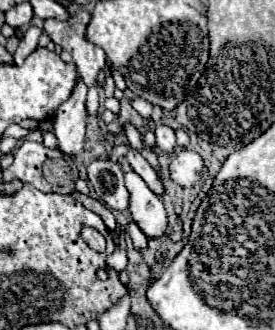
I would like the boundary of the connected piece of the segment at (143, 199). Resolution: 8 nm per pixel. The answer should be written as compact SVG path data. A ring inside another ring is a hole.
M126 174L126 188L130 192L130 214L146 236L162 236L166 230L166 210L162 200L146 186L146 182L136 174Z

